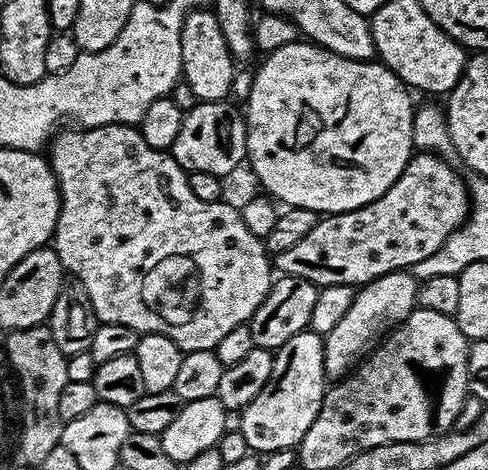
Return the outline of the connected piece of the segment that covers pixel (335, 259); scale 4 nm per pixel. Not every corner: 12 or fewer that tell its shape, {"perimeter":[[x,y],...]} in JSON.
{"perimeter":[[447,158],[323,216],[279,274],[361,287],[413,270],[470,216]]}

